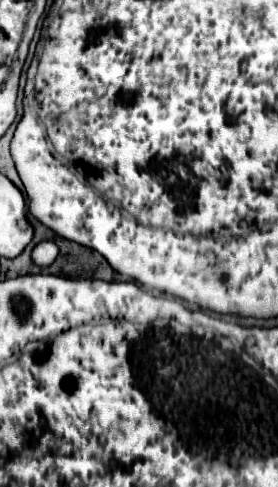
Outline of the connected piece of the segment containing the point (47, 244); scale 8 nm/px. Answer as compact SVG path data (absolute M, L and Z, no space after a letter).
M44 240L32 248L32 262L40 268L50 266L56 260L56 256L58 256L58 246L50 240Z

